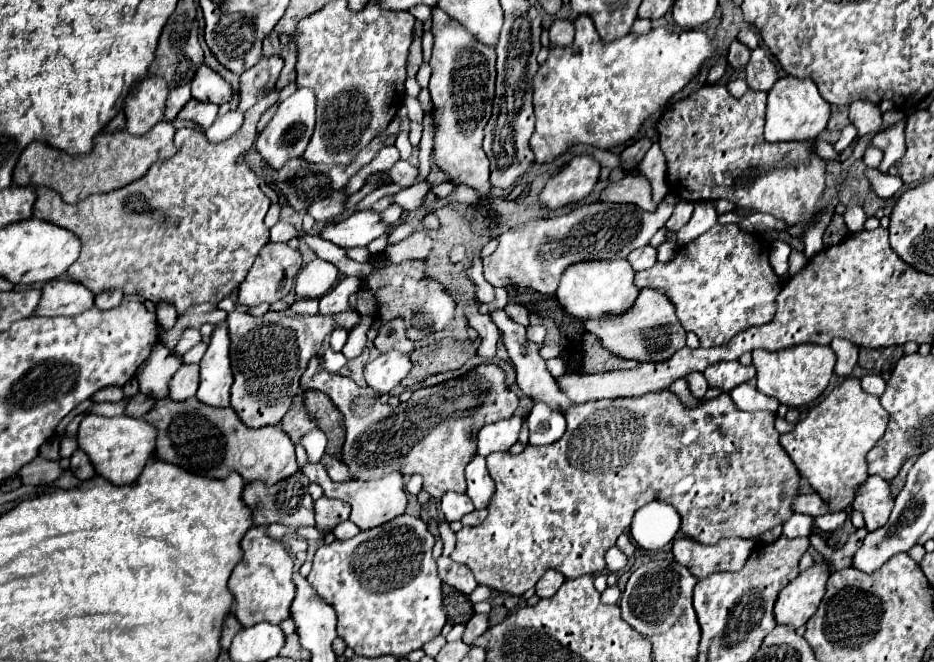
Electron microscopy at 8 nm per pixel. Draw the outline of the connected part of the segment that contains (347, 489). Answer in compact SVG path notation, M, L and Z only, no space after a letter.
M307 459L307 463L301 467L301 473L307 475L309 481L315 481L323 487L323 492L333 499L343 499L351 505L351 515L349 515L349 521L353 521L359 529L373 529L373 527L379 527L395 517L399 517L401 513L405 513L405 507L407 507L407 493L403 489L403 475L385 475L383 479L377 479L377 481L351 481L351 483L336 483L333 482L323 463L317 461L317 463L311 463Z

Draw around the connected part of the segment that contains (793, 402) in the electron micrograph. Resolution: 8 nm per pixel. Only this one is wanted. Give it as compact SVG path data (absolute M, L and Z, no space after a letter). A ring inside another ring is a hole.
M795 345L791 349L781 349L775 353L755 351L753 365L757 369L757 389L763 395L775 397L787 407L803 407L817 399L829 385L835 367L835 353L827 345Z

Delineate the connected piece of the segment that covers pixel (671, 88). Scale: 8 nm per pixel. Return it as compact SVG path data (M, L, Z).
M579 15L579 17L575 19L575 39L573 39L571 47L559 49L559 47L555 47L555 45L551 45L549 57L547 57L545 65L539 67L537 77L535 77L535 83L533 83L533 89L535 89L535 91L533 91L533 105L535 105L535 119L537 119L537 121L535 121L535 133L531 135L529 145L531 145L531 151L535 153L535 161L537 161L537 163L549 163L549 161L553 161L557 155L561 155L561 153L563 153L569 145L573 145L573 143L585 143L585 145L593 145L593 147L599 147L599 149L611 149L611 147L615 147L615 145L621 145L621 143L629 141L629 139L641 129L643 121L645 121L651 113L655 113L655 111L659 111L661 107L665 107L667 101L669 101L675 93L679 93L679 91L699 73L699 67L701 67L707 59L711 59L715 53L717 53L717 43L715 43L713 39L709 39L707 33L701 31L701 29L669 33L667 29L657 27L657 29L651 29L647 35L633 35L633 33L629 33L629 35L625 35L623 39L615 39L615 41L611 41L611 43L603 43L603 41L599 39L599 35L597 35L597 31L595 31L591 19L589 19L587 15Z

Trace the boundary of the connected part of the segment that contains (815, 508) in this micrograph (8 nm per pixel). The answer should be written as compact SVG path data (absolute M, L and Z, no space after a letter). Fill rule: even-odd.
M815 493L813 495L799 495L793 503L793 509L799 511L799 513L805 513L805 515L811 515L813 519L831 511L829 505Z

